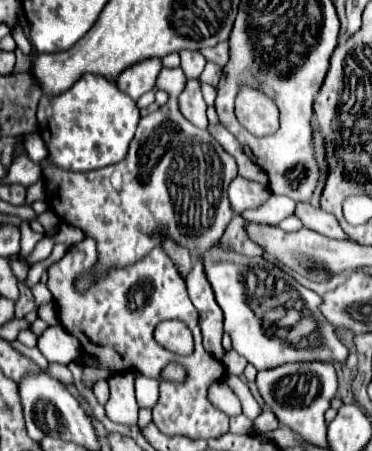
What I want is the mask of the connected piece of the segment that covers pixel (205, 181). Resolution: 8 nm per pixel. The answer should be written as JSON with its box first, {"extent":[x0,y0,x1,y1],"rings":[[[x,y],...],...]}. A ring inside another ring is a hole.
{"extent":[40,68,264,272],"rings":[[[182,68],[160,70],[156,88],[168,92],[168,102],[160,110],[140,118],[136,136],[122,162],[92,172],[60,170],[50,158],[40,162],[50,210],[60,220],[82,228],[86,236],[98,242],[98,272],[114,266],[128,266],[144,258],[162,242],[158,236],[160,228],[178,244],[188,246],[194,256],[208,250],[220,238],[224,246],[244,256],[264,254],[264,250],[248,238],[246,222],[234,216],[228,202],[228,184],[238,174],[236,160],[210,136],[210,132],[192,126],[178,110],[178,94],[185,85]],[[112,176],[116,176],[120,184],[114,184]]]}

